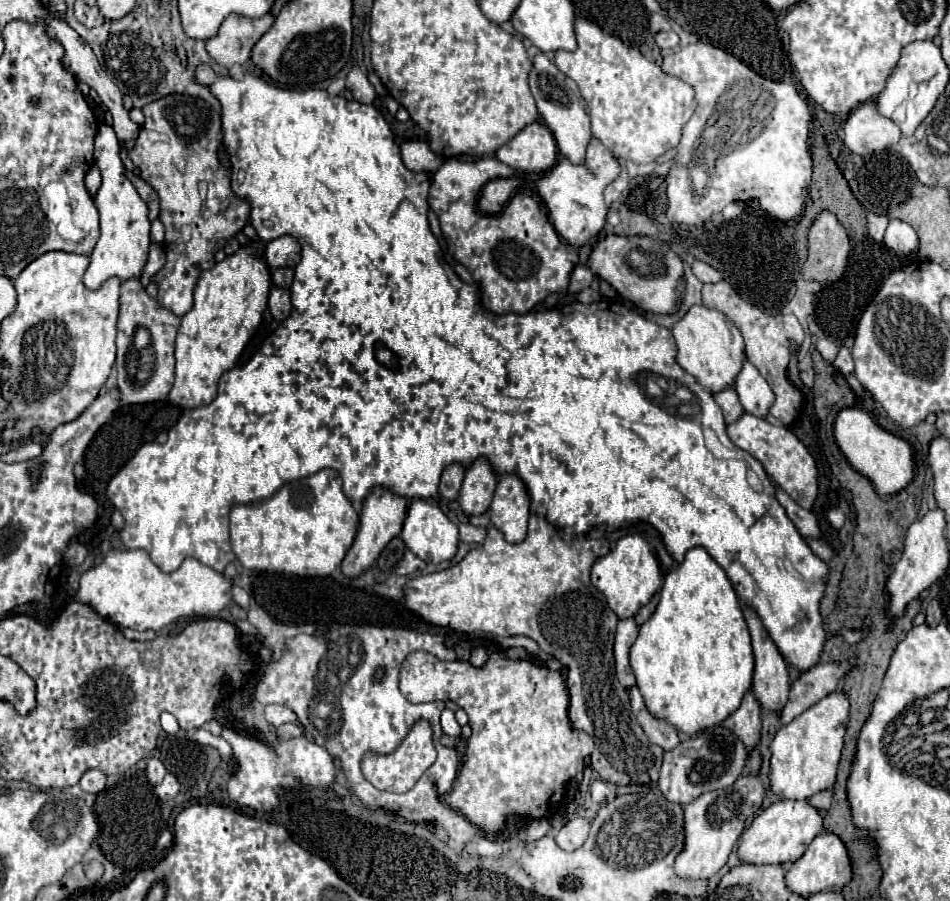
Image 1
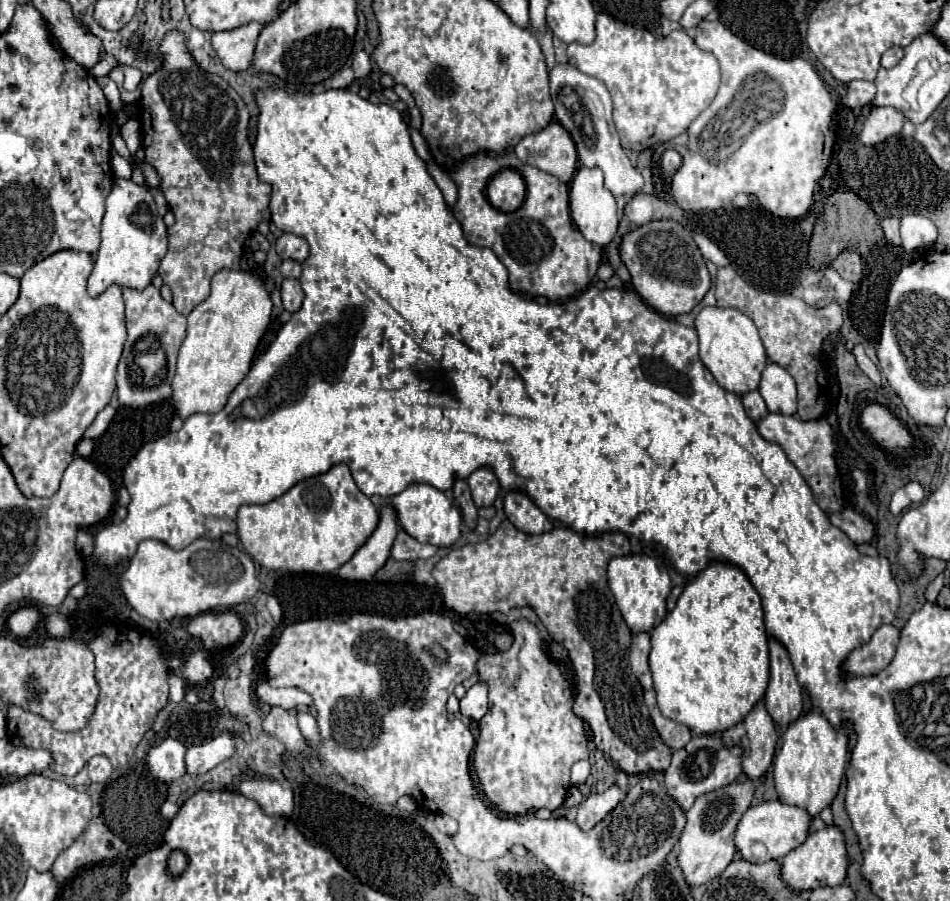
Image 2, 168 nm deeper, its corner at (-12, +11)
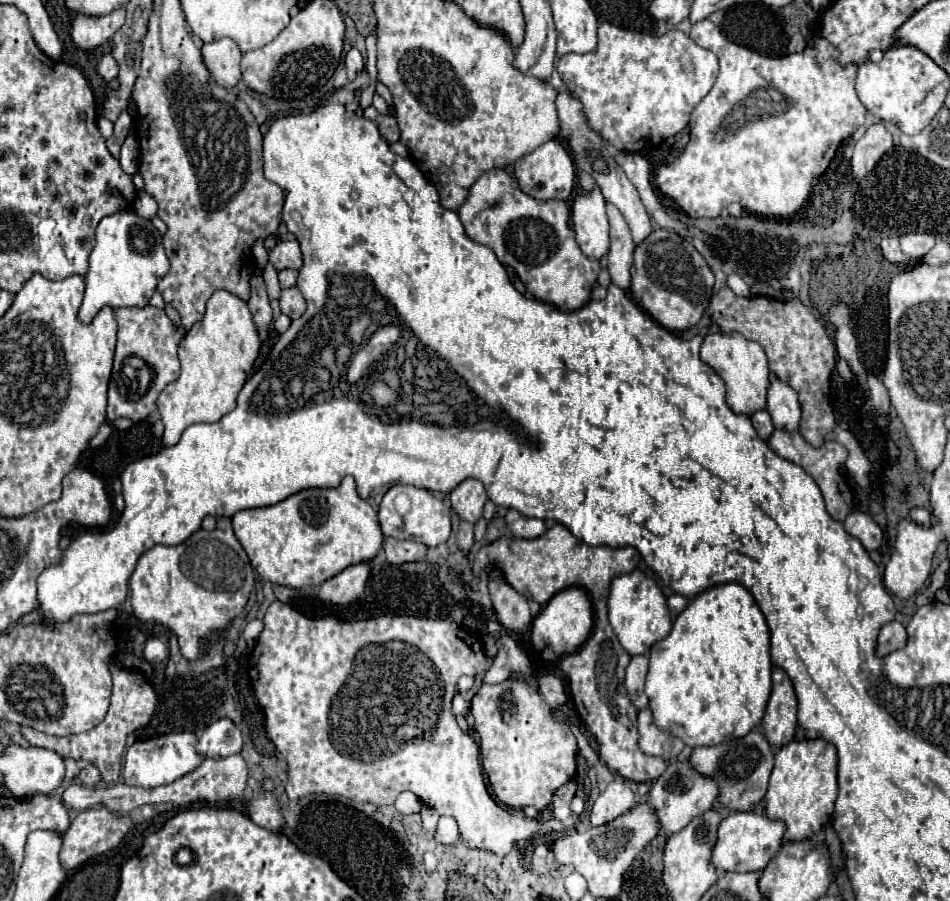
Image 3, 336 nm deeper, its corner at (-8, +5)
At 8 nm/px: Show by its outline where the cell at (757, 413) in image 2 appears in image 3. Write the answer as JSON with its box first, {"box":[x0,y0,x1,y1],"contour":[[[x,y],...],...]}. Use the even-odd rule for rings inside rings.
{"box":[751,409,773,439],"contour":[[[761,409],[761,411],[755,411],[751,417],[751,423],[753,423],[753,427],[755,427],[755,431],[757,431],[757,435],[761,437],[761,439],[767,439],[771,433],[773,433],[773,423],[771,423],[771,417],[769,417],[769,413],[765,411],[765,409]]]}

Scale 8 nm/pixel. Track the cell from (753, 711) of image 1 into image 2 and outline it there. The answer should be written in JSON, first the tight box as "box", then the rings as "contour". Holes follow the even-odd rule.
{"box":[721,701,777,781],"contour":[[[763,701],[753,707],[743,723],[727,729],[721,739],[723,743],[727,743],[727,747],[743,747],[743,773],[747,779],[757,781],[771,767],[777,747],[777,731]]]}

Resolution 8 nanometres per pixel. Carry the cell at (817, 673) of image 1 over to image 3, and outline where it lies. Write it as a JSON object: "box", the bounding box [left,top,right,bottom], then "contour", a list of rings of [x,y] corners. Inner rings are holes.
{"box":[877,621,907,657],"contour":[[[891,621],[881,627],[877,637],[877,657],[887,657],[891,651],[901,649],[907,643],[907,631],[899,621]]]}

